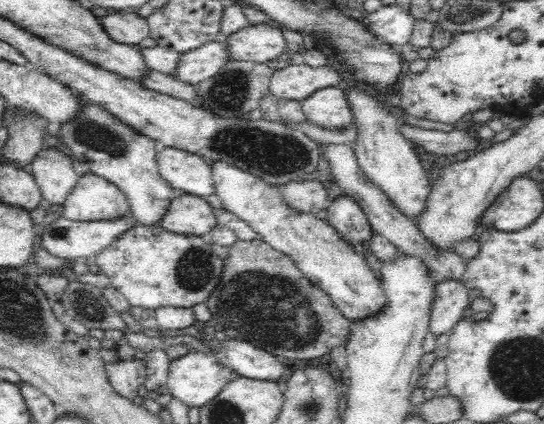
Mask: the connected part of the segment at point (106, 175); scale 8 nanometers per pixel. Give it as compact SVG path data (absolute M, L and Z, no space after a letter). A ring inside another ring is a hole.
M79 93L74 94L80 102L80 111L72 121L60 125L54 136L67 147L76 161L87 163L88 171L114 183L125 193L129 211L138 224L158 224L179 192L168 185L158 171L154 140L122 123L97 103L83 101Z

